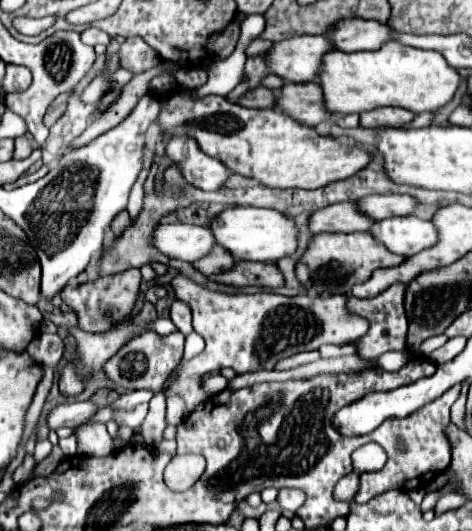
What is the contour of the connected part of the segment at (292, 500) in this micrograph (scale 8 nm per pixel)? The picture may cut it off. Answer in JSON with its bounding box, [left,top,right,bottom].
[278,489,306,513]

